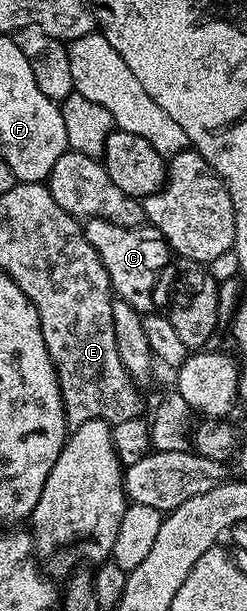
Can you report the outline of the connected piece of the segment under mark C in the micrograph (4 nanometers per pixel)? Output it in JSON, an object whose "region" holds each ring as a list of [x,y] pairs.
{"region":[[[86,220],[84,231],[88,242],[92,242],[96,254],[110,275],[113,295],[119,300],[128,302],[128,306],[132,306],[137,312],[153,313],[154,287],[158,284],[158,275],[172,259],[170,245],[157,234],[142,232],[141,227],[125,228],[107,220]]]}

